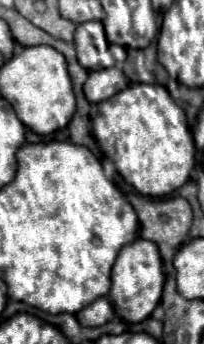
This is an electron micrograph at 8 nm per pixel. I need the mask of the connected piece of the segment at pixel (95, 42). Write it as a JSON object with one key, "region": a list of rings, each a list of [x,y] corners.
{"region":[[[100,21],[77,25],[74,34],[76,56],[87,71],[112,67],[127,58],[126,48],[110,44],[107,40],[102,40],[102,37],[106,37],[106,34]]]}

